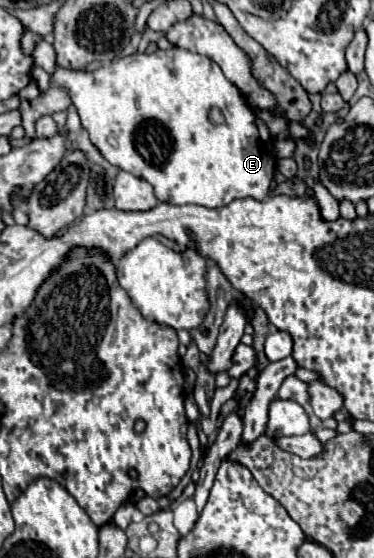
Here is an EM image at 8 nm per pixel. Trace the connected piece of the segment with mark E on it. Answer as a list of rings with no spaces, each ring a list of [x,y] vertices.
[[[171,47],[167,51],[157,49],[155,53],[133,53],[127,57],[121,57],[117,61],[113,61],[111,65],[99,67],[95,71],[73,71],[73,69],[63,69],[59,65],[55,65],[53,75],[49,75],[51,85],[57,87],[65,87],[73,99],[73,105],[77,107],[77,113],[81,117],[81,125],[87,129],[91,143],[99,149],[99,153],[115,167],[133,173],[139,179],[145,179],[153,185],[155,189],[155,197],[159,201],[165,203],[173,203],[173,205],[187,205],[187,203],[195,203],[195,205],[203,205],[203,207],[225,207],[235,199],[243,199],[243,197],[253,197],[257,201],[267,199],[269,193],[269,185],[273,181],[273,167],[275,167],[275,157],[273,157],[273,141],[269,135],[267,125],[253,113],[253,109],[243,101],[241,93],[237,91],[237,87],[233,87],[233,83],[229,83],[221,71],[221,67],[209,59],[203,57],[199,53],[191,53],[179,47]]]

